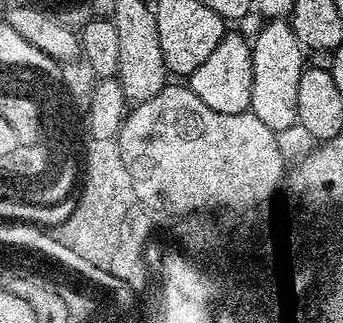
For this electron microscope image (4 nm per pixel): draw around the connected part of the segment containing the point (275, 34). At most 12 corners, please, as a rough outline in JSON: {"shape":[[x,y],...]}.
{"shape":[[272,18],[251,41],[250,111],[275,133],[298,121],[305,49]]}

